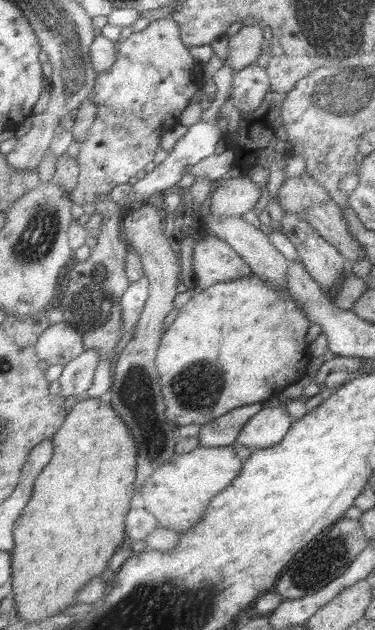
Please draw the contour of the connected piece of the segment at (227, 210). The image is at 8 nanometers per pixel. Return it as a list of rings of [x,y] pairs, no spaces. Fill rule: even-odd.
[[[244,173],[215,186],[211,197],[210,212],[218,217],[245,216],[262,198],[262,188]]]

